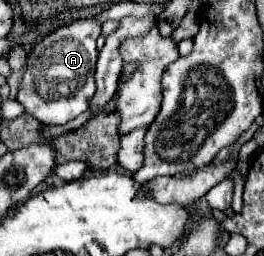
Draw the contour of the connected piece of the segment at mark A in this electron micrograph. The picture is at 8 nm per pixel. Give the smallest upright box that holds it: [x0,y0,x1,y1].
[18,17,102,125]

